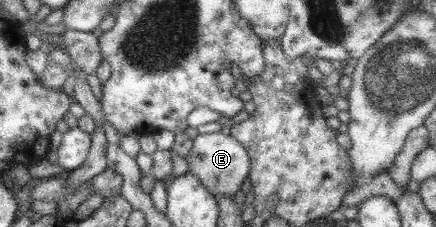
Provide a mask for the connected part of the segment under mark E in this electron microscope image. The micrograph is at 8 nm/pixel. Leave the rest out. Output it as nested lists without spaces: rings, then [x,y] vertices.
[[[218,132],[198,134],[191,140],[187,156],[186,173],[198,178],[198,182],[214,197],[214,194],[232,194],[239,190],[249,172],[250,162],[244,148],[232,136]]]

